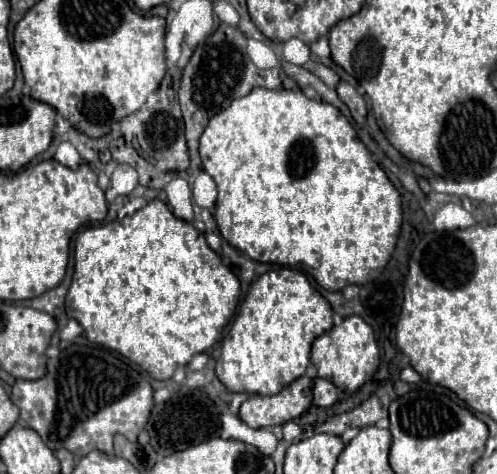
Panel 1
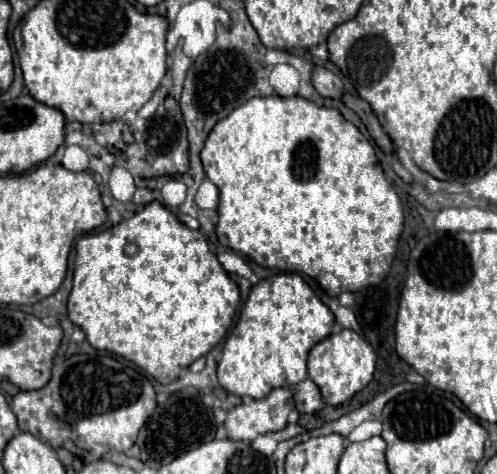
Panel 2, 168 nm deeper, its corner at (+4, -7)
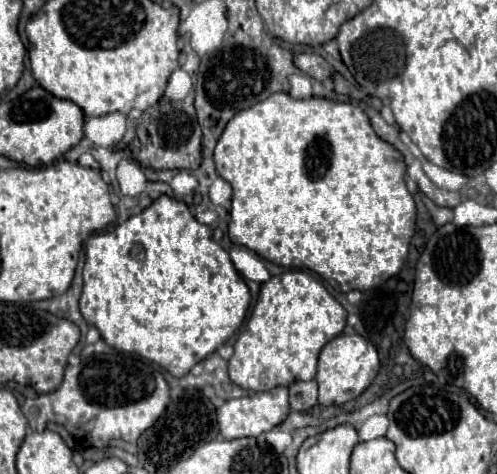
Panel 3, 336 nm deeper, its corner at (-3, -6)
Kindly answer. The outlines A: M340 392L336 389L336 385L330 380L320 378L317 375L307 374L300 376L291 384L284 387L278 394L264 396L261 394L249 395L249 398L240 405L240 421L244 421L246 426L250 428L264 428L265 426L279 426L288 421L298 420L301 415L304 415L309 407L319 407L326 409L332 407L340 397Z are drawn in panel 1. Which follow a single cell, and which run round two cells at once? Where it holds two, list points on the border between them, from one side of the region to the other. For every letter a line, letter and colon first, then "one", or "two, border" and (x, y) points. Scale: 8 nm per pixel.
A: two, border (313, 376), (311, 385), (312, 405)

